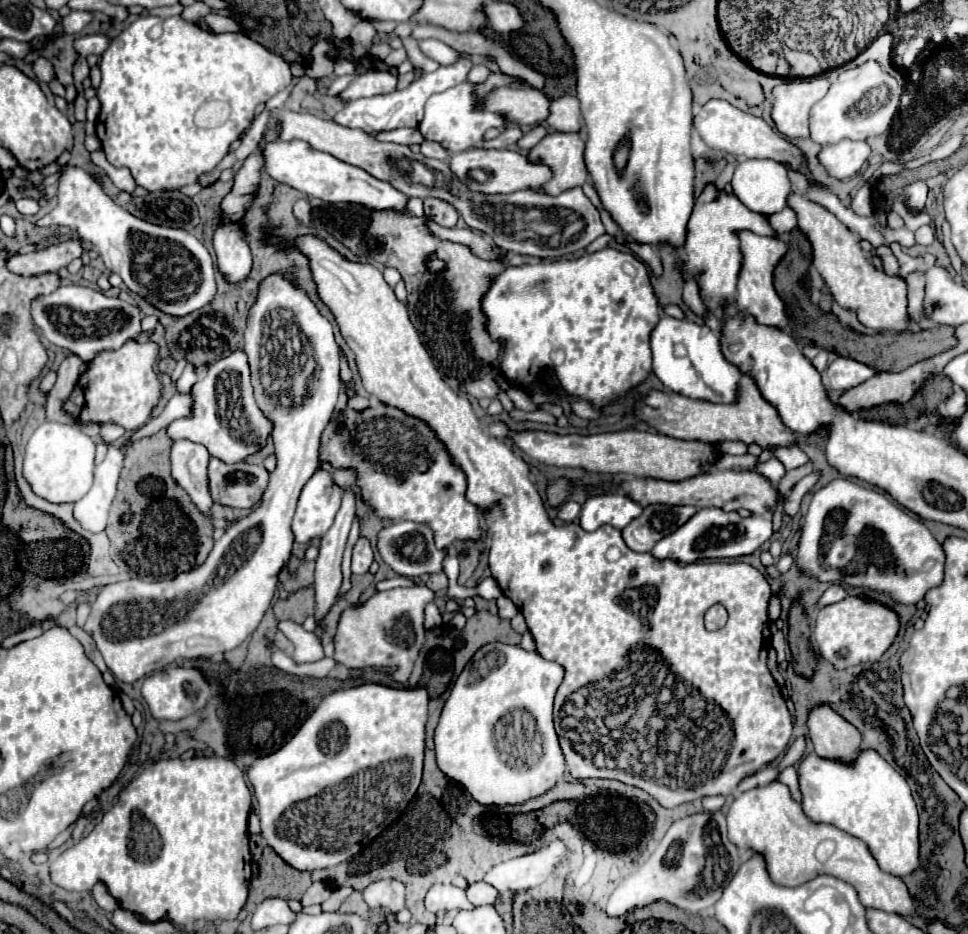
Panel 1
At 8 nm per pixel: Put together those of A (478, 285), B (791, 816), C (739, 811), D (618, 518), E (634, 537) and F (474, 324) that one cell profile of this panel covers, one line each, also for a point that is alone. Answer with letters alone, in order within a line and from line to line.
A F
B C
D
E

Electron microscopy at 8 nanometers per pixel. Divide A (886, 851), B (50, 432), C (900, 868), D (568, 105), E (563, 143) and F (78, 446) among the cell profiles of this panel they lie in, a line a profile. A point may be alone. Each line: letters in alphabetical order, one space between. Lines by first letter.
A C
B F
D
E

